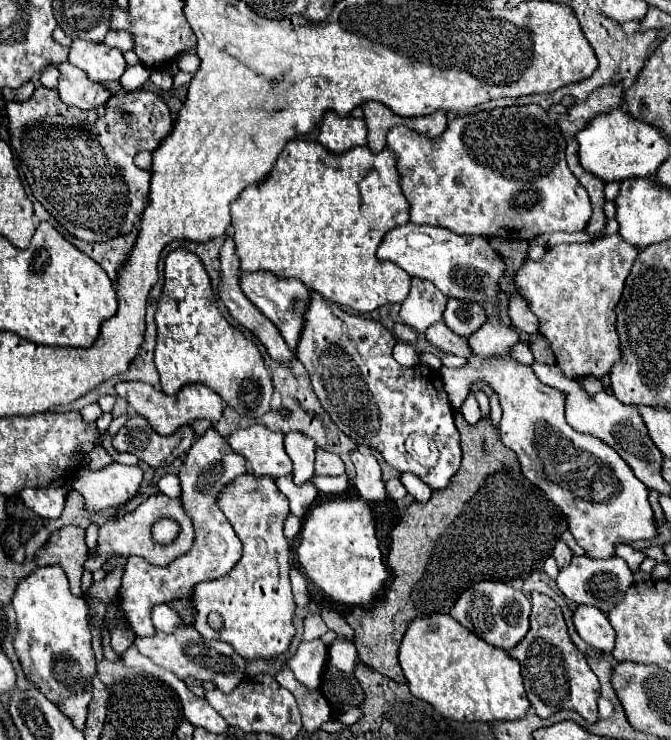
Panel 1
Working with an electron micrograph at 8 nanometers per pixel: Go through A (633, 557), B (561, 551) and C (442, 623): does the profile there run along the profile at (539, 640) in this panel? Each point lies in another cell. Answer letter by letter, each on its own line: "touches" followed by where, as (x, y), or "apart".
A: apart
B: apart
C: touches (522, 678)

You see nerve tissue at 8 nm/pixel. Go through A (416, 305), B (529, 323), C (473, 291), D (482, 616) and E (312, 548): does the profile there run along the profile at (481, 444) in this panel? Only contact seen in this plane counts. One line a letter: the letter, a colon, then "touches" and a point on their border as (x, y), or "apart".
A: apart
B: apart
C: apart
D: touches (474, 583)
E: touches (382, 591)

